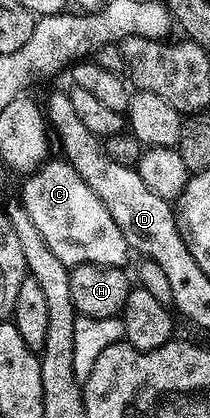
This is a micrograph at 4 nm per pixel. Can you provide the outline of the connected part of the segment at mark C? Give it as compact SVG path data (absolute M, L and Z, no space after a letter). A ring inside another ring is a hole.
M63 158L54 159L41 163L30 177L25 178L28 180L24 183L22 194L26 213L30 213L38 233L42 233L42 241L46 241L54 257L70 269L83 263L124 267L130 256L130 248L126 237L122 237L122 229L114 225L114 217L110 217L98 193L94 193L94 189L78 177L73 167Z

